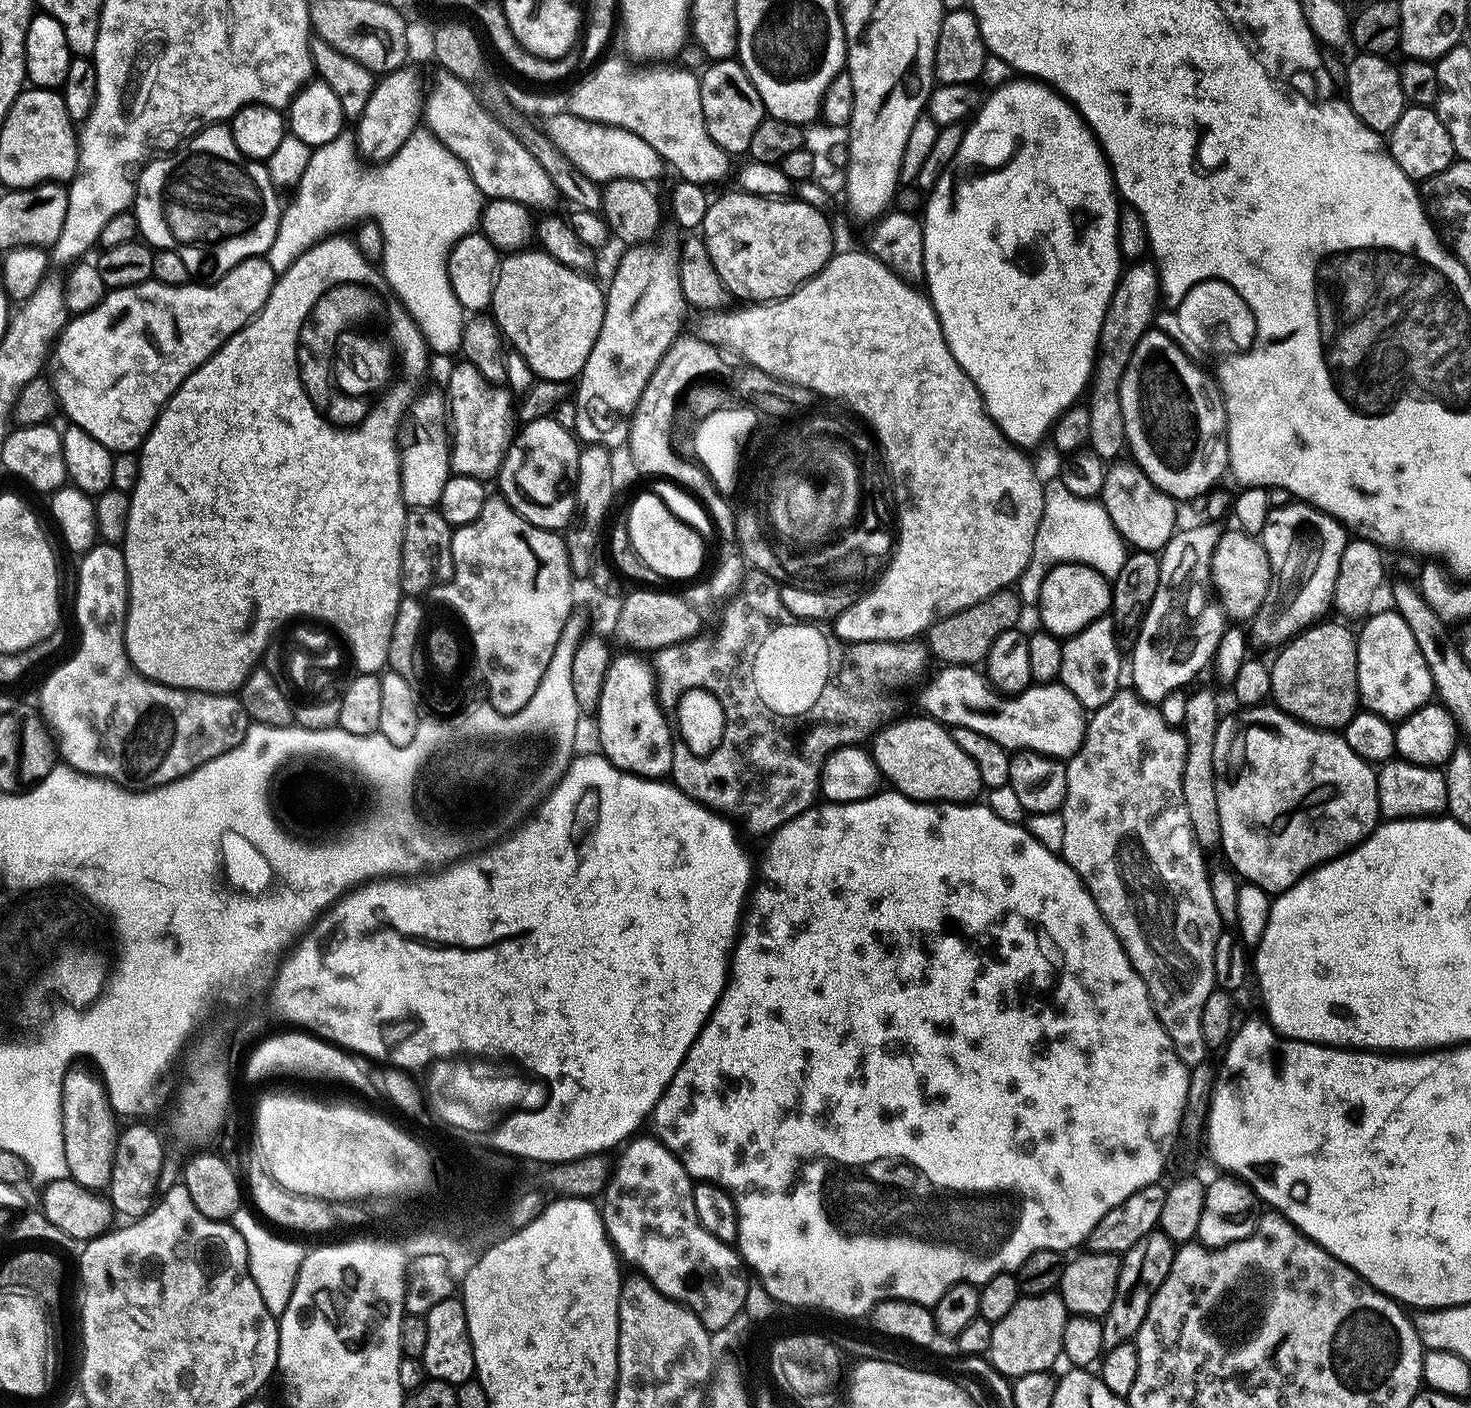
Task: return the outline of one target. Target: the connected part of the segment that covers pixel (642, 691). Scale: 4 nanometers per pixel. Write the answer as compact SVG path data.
M640 654L617 655L608 668L606 682L602 686L600 707L594 713L596 728L600 731L599 751L611 764L624 772L645 778L664 778L672 771L672 738L673 729L670 720L664 717L660 704L656 701L657 685L654 683L653 671L644 665L645 657Z

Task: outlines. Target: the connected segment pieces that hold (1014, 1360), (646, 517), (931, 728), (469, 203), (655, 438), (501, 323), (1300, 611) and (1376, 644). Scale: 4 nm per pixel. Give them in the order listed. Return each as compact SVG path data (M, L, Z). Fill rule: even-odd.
M1059 1291L1037 1296L1021 1295L1020 1300L1014 1302L1010 1314L992 1325L992 1341L986 1360L1007 1378L1049 1371L1053 1367L1051 1364L1061 1359L1062 1334L1066 1331L1069 1315Z
M652 490L640 492L633 498L626 519L630 542L638 558L642 558L642 562L646 562L646 566L650 566L650 570L657 572L665 581L688 580L703 570L706 540L686 522L675 517Z
M927 714L912 716L909 720L897 719L895 722L885 724L870 740L870 751L876 769L885 781L888 780L895 791L909 796L912 800L925 802L939 802L942 804L967 804L975 801L982 785L978 778L978 766L970 762L967 754L960 749L958 742L954 742L951 731L938 720L933 720Z
M345 130L338 138L313 151L310 166L306 166L306 174L302 174L294 195L296 197L289 204L287 201L283 205L274 242L270 242L270 250L266 254L270 266L277 274L285 272L298 257L306 254L306 250L321 240L343 233L343 228L351 229L361 222L376 224L382 230L384 239L384 279L400 305L411 314L412 321L420 328L424 343L433 353L441 352L444 356L461 351L466 310L450 286L448 259L453 246L479 225L486 200L476 189L474 178L466 166L437 136L427 130L417 130L389 160L369 166L358 151L355 135Z
M696 334L681 335L668 347L654 374L646 382L628 426L626 451L632 455L638 471L645 472L646 475L652 476L651 478L669 481L678 479L676 468L672 466L672 455L677 452L672 444L672 419L676 416L676 399L679 398L680 391L691 382L692 376L708 376L711 372L720 371L723 373L724 360L720 355L721 349L713 348Z
M521 250L501 259L490 312L503 339L525 359L539 379L572 382L579 377L582 366L586 366L586 358L590 358L590 350L594 350L598 330L602 330L606 292L591 280L591 275L567 268L543 250L532 251Z
M1293 502L1281 508L1273 508L1269 512L1266 526L1262 526L1258 539L1268 555L1272 577L1266 598L1250 621L1250 640L1260 648L1276 650L1305 628L1311 628L1313 624L1327 617L1324 615L1327 614L1328 608L1330 612L1334 604L1332 595L1338 582L1338 562L1342 562L1342 550L1347 546L1350 536L1344 525L1333 516L1319 512L1311 504Z
M1395 610L1373 611L1359 625L1356 653L1360 702L1367 711L1399 722L1433 699L1432 675L1426 666L1426 658L1422 658L1422 650L1418 650L1410 626L1406 626Z

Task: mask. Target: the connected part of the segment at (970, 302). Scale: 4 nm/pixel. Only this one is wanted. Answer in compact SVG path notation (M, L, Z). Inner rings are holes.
M1014 78L1009 84L1003 84L1001 88L989 91L987 95L988 101L982 106L980 104L978 111L971 117L971 120L973 119L972 125L969 123L964 129L962 146L958 146L958 154L954 154L954 158L944 167L944 172L938 178L938 182L930 190L929 196L932 197L928 200L928 209L925 210L924 216L922 215L924 226L924 280L926 285L928 284L926 295L931 300L932 309L935 310L938 322L942 326L942 334L944 335L944 341L948 344L950 354L954 354L958 366L962 366L962 370L970 378L970 382L974 382L974 386L978 386L986 410L1002 430L1004 437L1012 441L1021 450L1032 450L1032 447L1043 436L1045 439L1049 435L1052 425L1056 423L1056 419L1085 395L1092 379L1092 365L1096 362L1096 348L1100 344L1102 322L1106 318L1106 310L1110 306L1113 294L1116 293L1116 285L1120 283L1122 275L1122 267L1120 268L1122 257L1118 246L1118 218L1120 217L1121 205L1118 203L1118 193L1112 179L1112 170L1108 167L1108 160L1104 156L1103 148L1096 141L1096 135L1093 134L1088 123L1081 116L1080 111L1073 104L1068 103L1055 88L1050 88L1047 84L1031 78Z

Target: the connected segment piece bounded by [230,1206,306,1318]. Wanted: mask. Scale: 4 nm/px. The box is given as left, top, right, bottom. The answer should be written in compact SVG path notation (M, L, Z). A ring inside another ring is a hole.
M241 1206L232 1215L230 1223L238 1230L238 1234L242 1234L242 1238L246 1242L248 1272L254 1278L254 1286L258 1286L258 1294L262 1294L262 1302L266 1302L266 1310L270 1310L272 1316L279 1318L286 1310L286 1306L290 1306L290 1294L294 1294L294 1282L298 1278L298 1270L304 1261L305 1245L295 1244L292 1241L295 1239L285 1238L283 1235L277 1234L271 1227L261 1223L244 1206ZM275 1234L281 1237L275 1236ZM283 1238L288 1240L283 1240Z

